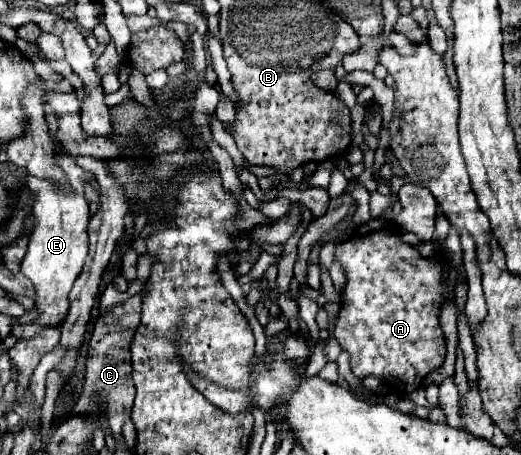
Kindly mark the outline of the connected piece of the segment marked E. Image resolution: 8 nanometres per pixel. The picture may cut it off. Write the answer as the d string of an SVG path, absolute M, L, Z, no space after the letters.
M58 149L58 153L60 153L60 165L62 165L62 169L66 171L66 175L68 175L68 179L70 179L72 191L62 191L62 189L58 189L56 185L52 185L52 183L46 181L46 179L28 177L28 187L30 187L30 191L34 193L34 209L32 209L32 215L34 215L34 219L36 219L36 229L34 229L34 233L30 235L28 253L26 253L26 257L22 259L22 267L20 267L20 271L22 271L22 273L34 283L34 287L36 287L34 299L36 299L36 313L38 313L38 317L34 319L34 323L40 325L40 327L44 327L44 329L46 329L46 327L58 327L58 325L66 319L66 313L68 313L68 307L70 307L70 303L68 303L68 293L70 293L74 281L78 279L78 275L80 275L80 271L82 271L82 265L84 265L84 259L86 259L86 255L88 255L88 233L86 233L86 229L88 229L90 213L88 213L88 203L86 203L86 199L84 199L84 187L82 187L82 185L86 183L86 173L84 173L78 165L74 165L74 161L72 161L70 155L62 153L60 149Z

